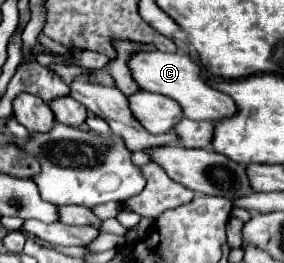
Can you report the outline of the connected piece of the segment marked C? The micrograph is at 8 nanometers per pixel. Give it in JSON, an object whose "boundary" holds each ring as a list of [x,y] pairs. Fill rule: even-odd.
{"boundary":[[[161,51],[137,53],[131,57],[129,67],[131,67],[133,79],[139,83],[139,87],[143,91],[151,91],[151,93],[159,93],[159,95],[175,99],[183,107],[183,113],[187,119],[217,123],[217,121],[229,119],[229,117],[233,117],[233,113],[237,113],[235,101],[227,93],[213,89],[201,75],[201,69],[189,59],[189,55],[161,53]]]}

